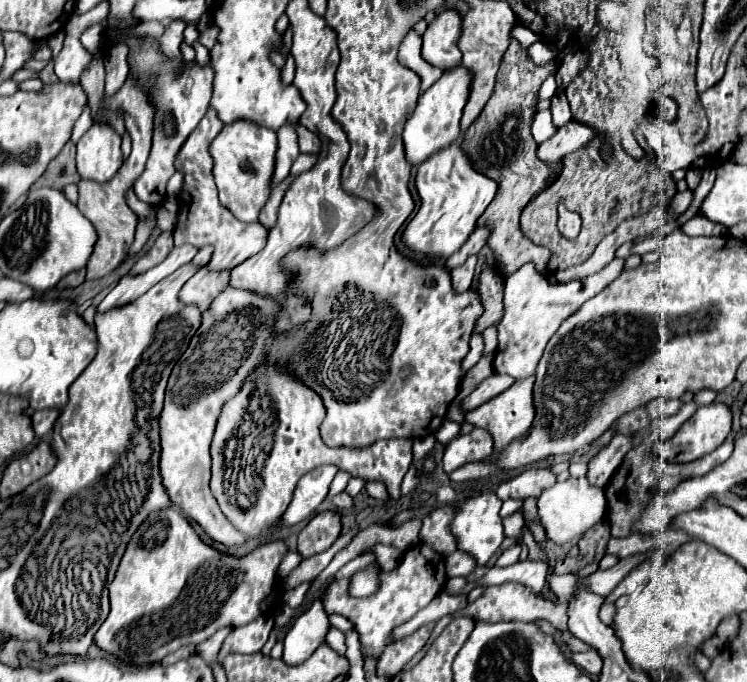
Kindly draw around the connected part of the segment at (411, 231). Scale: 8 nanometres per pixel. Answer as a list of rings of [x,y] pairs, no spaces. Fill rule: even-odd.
[[[461,139],[455,141],[451,149],[443,149],[443,153],[435,153],[435,157],[423,161],[415,175],[421,207],[417,215],[405,225],[401,239],[411,251],[423,253],[427,257],[449,259],[453,253],[457,253],[497,193],[497,183],[471,167],[471,161],[461,151],[459,143]]]

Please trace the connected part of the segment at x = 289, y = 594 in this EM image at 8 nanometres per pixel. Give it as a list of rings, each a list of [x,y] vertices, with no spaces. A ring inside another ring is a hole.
[[[309,581],[307,583],[301,583],[299,587],[295,587],[295,589],[289,589],[289,591],[285,591],[285,603],[289,605],[289,607],[299,607],[301,603],[303,603],[303,599],[305,599],[305,593],[307,593],[307,589],[309,589]]]

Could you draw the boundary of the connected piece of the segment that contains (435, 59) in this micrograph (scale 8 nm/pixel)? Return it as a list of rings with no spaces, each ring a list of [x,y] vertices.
[[[443,11],[427,27],[423,35],[423,59],[439,67],[441,71],[451,71],[461,65],[461,51],[457,49],[461,29],[461,15],[457,11]]]

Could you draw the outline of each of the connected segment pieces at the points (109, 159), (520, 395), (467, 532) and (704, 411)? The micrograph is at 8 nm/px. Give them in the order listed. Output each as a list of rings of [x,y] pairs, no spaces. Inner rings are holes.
[[[93,123],[77,143],[77,171],[83,179],[109,181],[123,163],[121,137],[111,125]]]
[[[529,377],[529,379],[523,379],[523,381],[515,381],[511,385],[511,389],[505,389],[503,393],[499,393],[497,397],[493,397],[491,401],[483,403],[479,409],[473,409],[469,413],[465,413],[465,421],[475,425],[475,427],[481,427],[481,429],[487,429],[493,437],[493,453],[501,453],[503,449],[509,447],[509,443],[527,433],[527,429],[531,427],[533,423],[533,415],[535,415],[535,409],[533,409],[533,383],[535,383],[535,377]]]
[[[493,491],[471,497],[459,507],[459,511],[451,523],[451,531],[457,537],[457,549],[471,553],[477,559],[477,565],[485,565],[495,555],[495,551],[501,547],[501,543],[505,539],[503,519],[499,515],[501,505],[503,505],[503,501]]]
[[[709,403],[709,405],[701,405],[691,419],[687,419],[683,423],[683,427],[675,433],[675,437],[671,437],[663,447],[659,443],[653,448],[653,455],[657,459],[665,461],[691,461],[695,457],[703,457],[707,453],[711,453],[713,449],[717,449],[725,437],[731,431],[731,407],[725,403]]]

